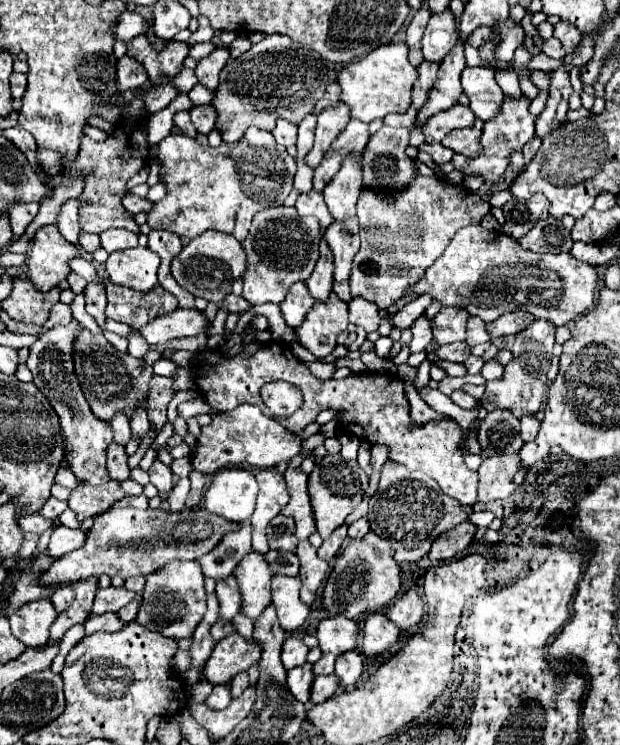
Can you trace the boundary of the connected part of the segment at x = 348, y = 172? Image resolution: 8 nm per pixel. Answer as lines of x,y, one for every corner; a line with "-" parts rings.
348,156
342,162
338,174
324,188
324,200
334,218
352,218
356,216
356,200
362,190
360,178
360,158

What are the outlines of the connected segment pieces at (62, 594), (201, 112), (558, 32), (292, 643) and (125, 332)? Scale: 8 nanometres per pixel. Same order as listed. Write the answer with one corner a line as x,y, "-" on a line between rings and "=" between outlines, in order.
60,586
54,594
52,594
52,602
54,602
54,608
58,612
64,612
74,600
74,588
72,586
=
206,104
206,106
196,106
190,110
190,116
192,116
192,124
196,126
198,132
202,134
208,134
214,130
214,122
216,122
216,108
212,104
=
564,20
554,24
554,36
562,42
566,52
572,52
578,46
578,42
582,40
580,30
576,30
576,26
572,26
570,22
564,22
=
288,636
282,644
282,664
286,670
292,670
296,666
302,666
306,662
308,646
302,642
302,638
=
108,320
108,322
104,324
104,330
110,330
110,332
114,332
114,334
124,336
124,338
128,338
130,332
132,332
132,328
130,328
128,324
122,324
122,322
116,322
116,320

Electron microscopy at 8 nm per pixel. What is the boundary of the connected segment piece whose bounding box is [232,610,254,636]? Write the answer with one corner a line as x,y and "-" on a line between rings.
242,610
236,614
236,618
232,618
234,620
234,626
236,626
236,630
238,632
242,632
242,636
246,636
246,634
252,634
252,630
254,630
254,620
252,618
248,618
248,616
244,616
242,614

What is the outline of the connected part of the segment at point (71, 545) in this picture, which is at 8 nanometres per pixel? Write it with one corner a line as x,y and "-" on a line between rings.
58,526
58,528
52,532
50,544
48,544
48,556
60,558
62,554
68,554
68,552
80,548
84,542
86,542
86,532

